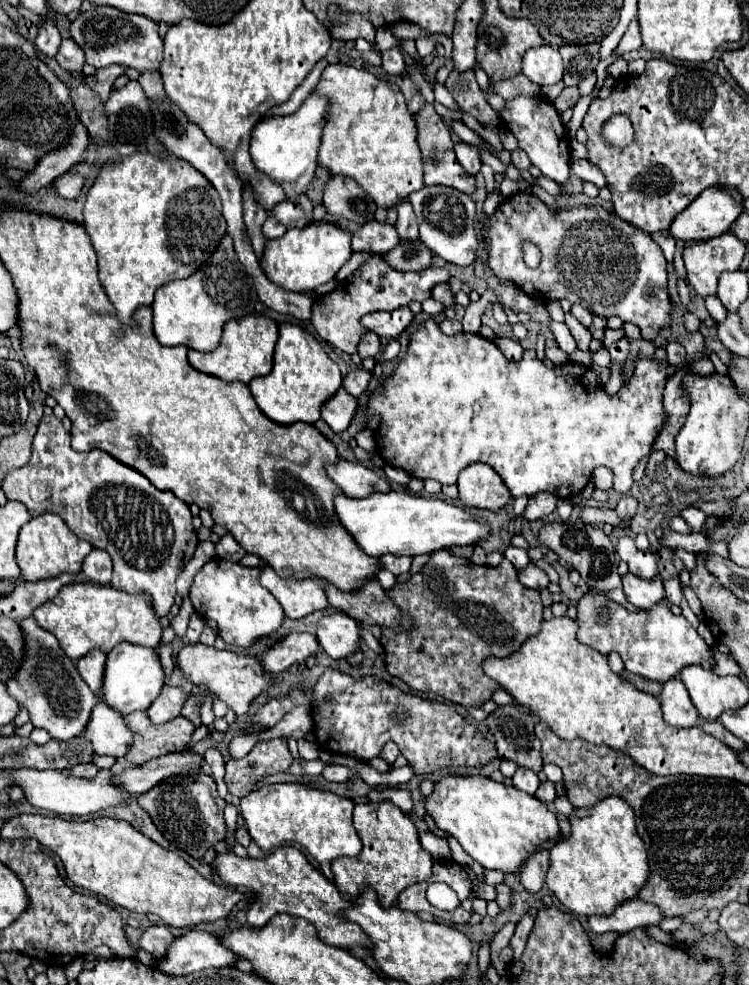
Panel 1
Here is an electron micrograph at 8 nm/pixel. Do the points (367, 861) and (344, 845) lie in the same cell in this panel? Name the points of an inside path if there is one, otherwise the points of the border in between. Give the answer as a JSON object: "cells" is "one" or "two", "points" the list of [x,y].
{"cells":"two","points":[[333,881],[333,874],[330,872],[332,862],[338,858],[358,857],[362,851],[361,838],[353,825],[355,801]]}

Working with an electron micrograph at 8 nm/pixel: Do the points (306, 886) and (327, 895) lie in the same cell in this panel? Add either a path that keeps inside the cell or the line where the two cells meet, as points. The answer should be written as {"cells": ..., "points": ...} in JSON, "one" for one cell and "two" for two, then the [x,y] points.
{"cells":"one","points":[[319,892],[325,896]]}

